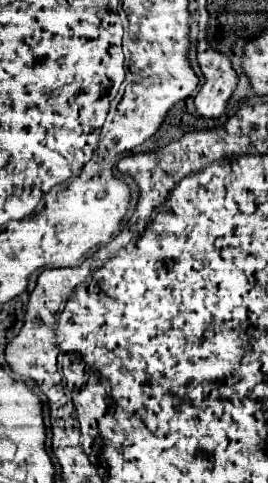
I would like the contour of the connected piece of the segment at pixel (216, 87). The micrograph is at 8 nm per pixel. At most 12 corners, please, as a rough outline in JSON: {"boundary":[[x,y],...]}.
{"boundary":[[198,39],[204,85],[198,115],[220,117],[238,77],[226,55]]}

